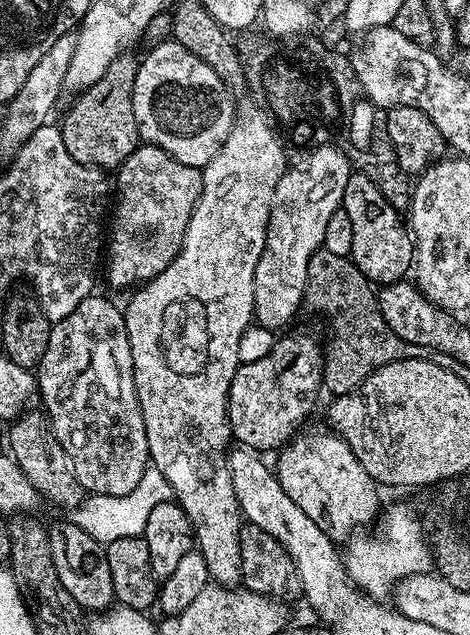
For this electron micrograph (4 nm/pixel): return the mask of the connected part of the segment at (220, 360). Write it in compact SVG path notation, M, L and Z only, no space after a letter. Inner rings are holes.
M247 112L243 120L232 127L227 140L221 146L221 150L207 167L202 169L203 174L203 193L199 195L199 202L195 207L189 220L187 234L183 239L183 246L175 256L175 261L165 269L163 275L155 277L154 280L148 280L142 285L140 292L135 292L131 296L131 301L127 304L127 312L122 317L122 327L127 327L127 344L131 347L131 368L135 371L135 385L133 391L139 409L145 422L145 438L147 439L147 455L150 463L155 465L157 470L164 475L170 484L170 491L176 497L187 496L191 504L199 504L199 508L207 508L207 484L217 484L217 474L215 474L215 459L219 455L228 451L232 443L231 425L229 423L229 401L231 399L231 383L235 377L235 371L238 370L239 362L239 342L243 331L249 327L253 320L253 311L255 309L255 267L263 253L265 238L267 237L267 223L271 213L271 203L277 182L283 177L283 173L288 171L288 153L283 150L283 144L275 137L273 129L267 125L268 117L262 116L259 112ZM251 167L251 172L245 169Z

